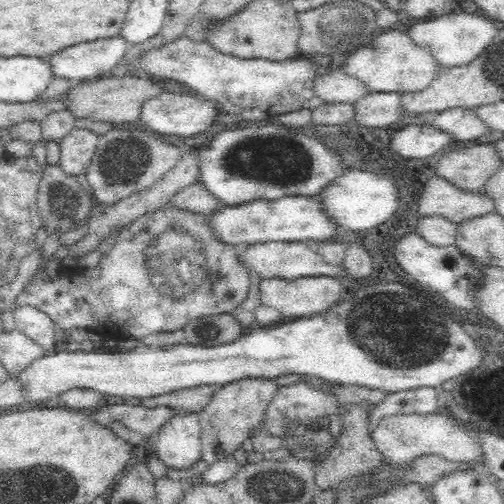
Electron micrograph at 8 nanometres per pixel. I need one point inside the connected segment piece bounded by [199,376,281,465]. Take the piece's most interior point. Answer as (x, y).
(236, 407)

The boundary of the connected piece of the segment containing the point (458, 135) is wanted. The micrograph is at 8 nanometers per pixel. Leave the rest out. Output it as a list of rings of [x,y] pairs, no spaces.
[[[468,108],[442,110],[430,124],[433,128],[448,134],[453,141],[466,142],[468,138],[478,138],[489,129]]]

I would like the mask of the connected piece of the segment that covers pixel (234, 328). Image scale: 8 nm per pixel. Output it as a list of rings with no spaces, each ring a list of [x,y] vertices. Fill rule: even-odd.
[[[231,313],[195,318],[181,329],[184,342],[200,346],[228,344],[240,338],[245,331]]]

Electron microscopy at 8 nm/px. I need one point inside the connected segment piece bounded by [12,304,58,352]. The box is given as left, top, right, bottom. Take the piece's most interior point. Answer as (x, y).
(35, 324)

